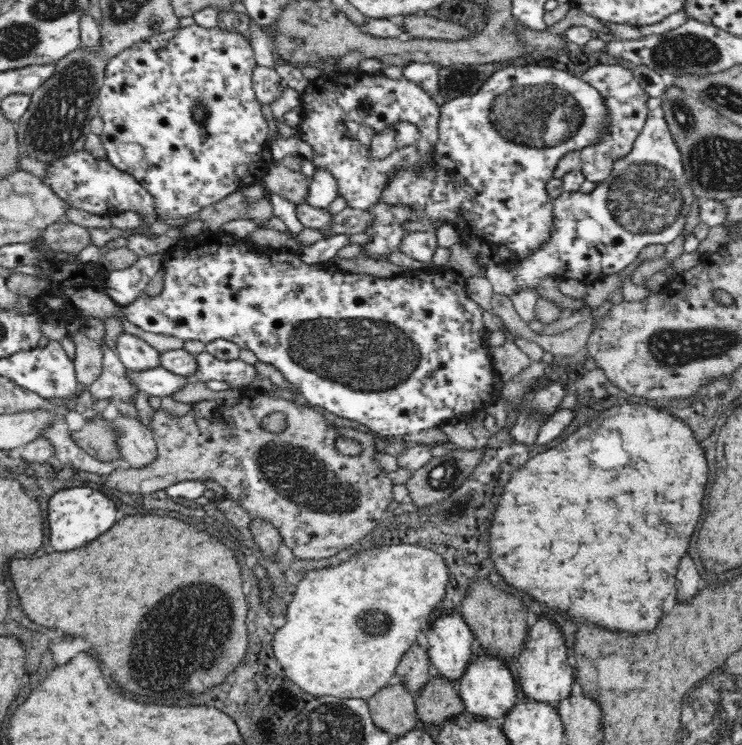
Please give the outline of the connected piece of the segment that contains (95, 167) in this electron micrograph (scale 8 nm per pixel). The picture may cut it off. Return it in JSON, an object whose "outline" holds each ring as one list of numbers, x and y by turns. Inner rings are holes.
{"outline":[[78,150,74,154,62,156,58,160,46,162,48,174,42,178,44,183,52,187,56,195,62,197,66,204,91,212,98,216,110,217,117,212,139,212,156,221,156,206,150,192,142,186,131,174,118,170,107,159,96,158,87,150]]}

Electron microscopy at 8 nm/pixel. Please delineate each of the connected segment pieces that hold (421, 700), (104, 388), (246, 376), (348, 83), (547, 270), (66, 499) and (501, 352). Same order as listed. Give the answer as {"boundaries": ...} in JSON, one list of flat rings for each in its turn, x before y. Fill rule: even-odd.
{"boundaries":[[[439,674,431,677,422,690,414,695,418,723,424,727,430,724,442,727,448,718,458,716,465,710,456,682,442,678]],[[105,338,98,341,103,346,104,359,102,374,90,386,90,394,95,401,118,396,119,400,134,405,134,398,142,392,126,375,127,368,122,364,117,354,108,347]],[[207,351,196,355,198,370,192,376,186,376,188,384,192,382,203,382,217,380,226,382,232,389,244,391,248,389,257,372,255,365,242,362,239,358,236,361,222,361,212,357]],[[340,71,331,79,310,81,300,100,307,118,298,127,297,135,312,148,313,164,337,180,339,195,344,197,348,208,371,208,398,166,410,168,424,162,438,142,440,106,436,98,410,79,394,80,380,72],[396,122,412,122,419,128,420,140,416,145,398,148,382,160,371,160,368,154,371,138]],[[648,116,644,129,636,137,630,152,614,163,609,177,597,184,589,193,562,191,553,200,553,231,546,246,528,258,512,264,505,270,501,265,486,269,486,278,494,287,494,293,510,296,524,287,537,288,546,275,556,279,574,278,584,284,606,278,632,264,640,250,649,244,670,244,684,230,690,205,696,201,694,191,684,175,682,155,674,142,665,118]],[[85,487,64,489,60,494,50,498,48,504,48,528,50,528,50,544,56,552,74,550,86,546,96,540,104,532,108,532,116,524,116,505,112,499,100,491]],[[512,340,498,348,490,348,489,356,493,361,492,366,503,381,510,380,515,374,534,363]]]}

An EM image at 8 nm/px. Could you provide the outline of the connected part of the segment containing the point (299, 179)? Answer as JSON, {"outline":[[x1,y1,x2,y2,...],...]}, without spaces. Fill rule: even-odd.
{"outline":[[274,161,270,165,263,180,265,180,265,186,268,190,292,204,299,205,308,200,310,179,300,171,288,169,278,161]]}

